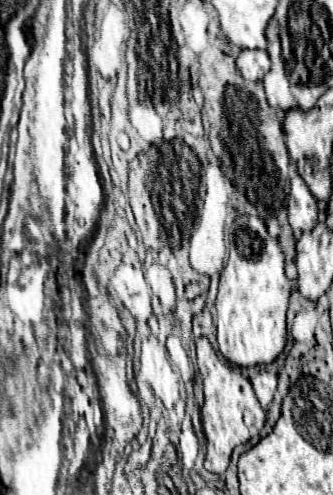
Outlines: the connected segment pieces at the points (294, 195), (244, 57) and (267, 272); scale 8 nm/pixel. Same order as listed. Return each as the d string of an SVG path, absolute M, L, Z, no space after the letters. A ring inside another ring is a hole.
M297 173L291 175L291 191L287 199L287 213L289 225L293 227L295 235L301 235L317 223L317 199L311 195L309 187Z
M243 49L237 57L237 69L243 75L243 79L249 79L249 81L261 81L261 77L269 71L269 65L271 61L267 51Z
M241 215L227 233L229 261L221 271L217 291L217 345L221 355L241 367L271 363L287 343L285 313L291 295L291 281L285 277L285 257L277 243L267 235L259 217Z

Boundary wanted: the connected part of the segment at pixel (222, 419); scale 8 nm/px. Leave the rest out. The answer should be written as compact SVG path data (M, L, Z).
M207 337L197 339L197 367L203 383L204 403L201 407L201 423L207 437L205 443L205 469L209 473L223 475L229 465L233 447L247 443L265 425L265 411L261 409L253 387L247 377L241 375L239 367L219 359Z

